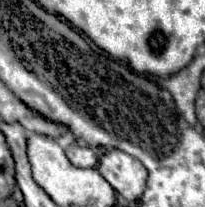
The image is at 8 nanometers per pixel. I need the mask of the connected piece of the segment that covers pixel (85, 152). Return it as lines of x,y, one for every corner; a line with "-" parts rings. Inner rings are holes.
73,142
71,146
65,148
67,150
67,156
69,160
79,166
79,168
93,168
97,164
97,154
89,148
89,146
83,146
79,142

